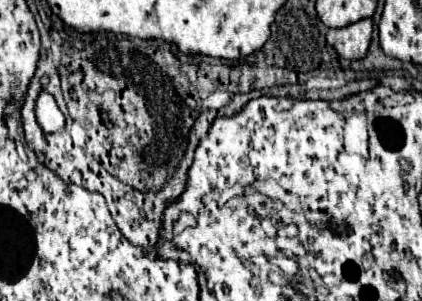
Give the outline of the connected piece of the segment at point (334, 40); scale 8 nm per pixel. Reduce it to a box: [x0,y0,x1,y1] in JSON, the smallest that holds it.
[328,20,372,60]

